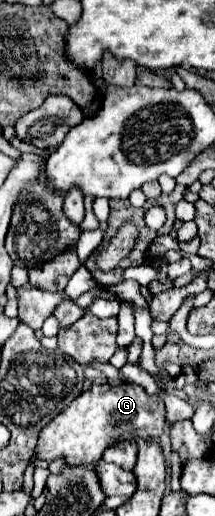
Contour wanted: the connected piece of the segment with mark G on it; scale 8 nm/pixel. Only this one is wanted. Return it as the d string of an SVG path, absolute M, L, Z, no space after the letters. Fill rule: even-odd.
M135 383L93 385L77 399L73 399L73 403L63 413L59 413L49 425L41 429L35 455L47 463L63 459L63 465L67 467L91 465L101 461L101 455L109 445L115 445L119 441L157 439L163 435L163 429L165 407L163 403L151 403L151 397L143 391L143 387Z

